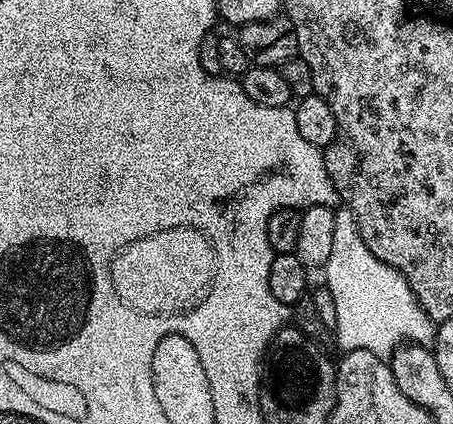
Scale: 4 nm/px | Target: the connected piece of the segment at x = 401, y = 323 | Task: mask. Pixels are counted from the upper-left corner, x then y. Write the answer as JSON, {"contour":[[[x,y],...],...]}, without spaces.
{"contour":[[[338,210],[334,217],[336,235],[332,237],[332,258],[328,258],[324,269],[330,300],[334,303],[333,327],[342,324],[342,332],[435,332],[435,321],[420,306],[408,282],[364,246],[351,212]]]}

